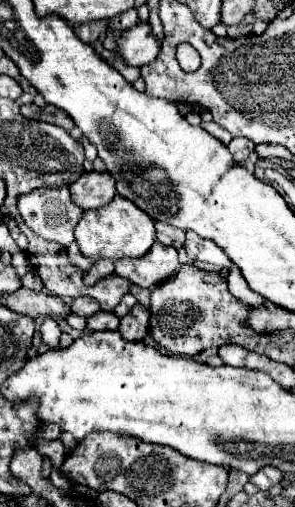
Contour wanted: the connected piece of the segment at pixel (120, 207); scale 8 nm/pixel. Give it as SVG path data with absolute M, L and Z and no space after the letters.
M116 196L108 206L100 210L88 210L82 214L80 222L74 230L74 240L80 246L82 256L90 258L112 258L114 262L120 258L140 258L150 246L156 242L154 222L132 202L124 202L124 198Z

